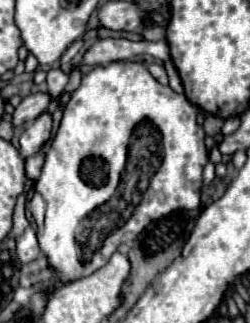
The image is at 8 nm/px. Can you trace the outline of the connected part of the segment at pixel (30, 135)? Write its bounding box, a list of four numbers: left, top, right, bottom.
[21,112,53,158]

